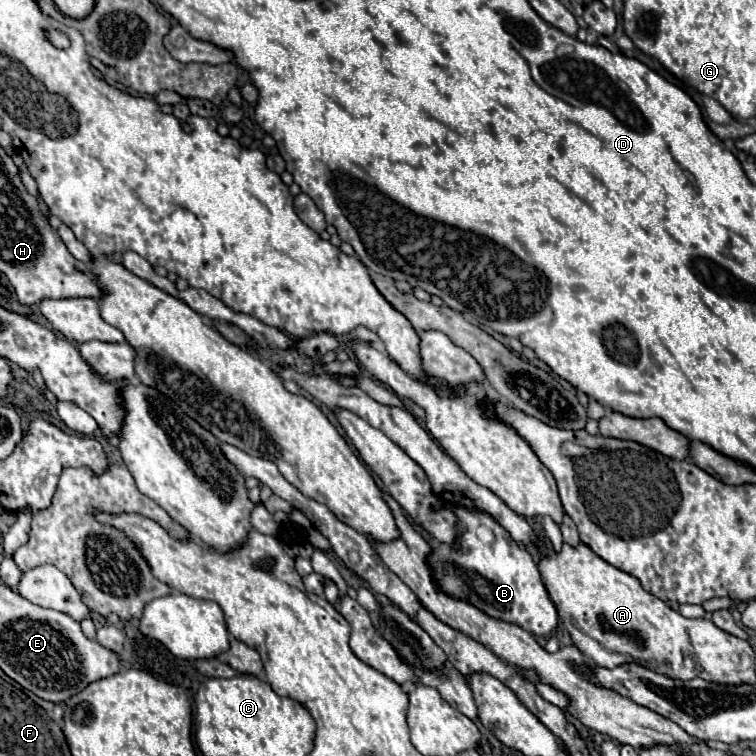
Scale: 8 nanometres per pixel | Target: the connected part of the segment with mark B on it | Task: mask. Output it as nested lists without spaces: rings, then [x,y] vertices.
[[[446,502],[444,506],[450,506],[456,514],[460,536],[458,548],[434,544],[426,558],[438,590],[470,602],[496,620],[518,624],[534,636],[550,636],[558,626],[558,612],[546,592],[532,554],[524,546],[518,546],[490,514]]]

